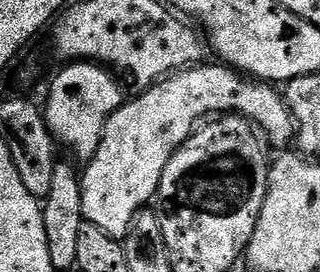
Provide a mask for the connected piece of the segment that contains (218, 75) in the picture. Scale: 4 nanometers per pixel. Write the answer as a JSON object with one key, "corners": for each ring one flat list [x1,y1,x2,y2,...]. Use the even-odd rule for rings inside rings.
{"corners":[[225,64,206,65,192,66,189,70,180,70,177,74,163,78,150,89,141,91,137,95,139,98,134,98,131,102,130,99,123,101,120,109,108,119,96,156,91,162,85,163,84,173,81,175,82,216,85,221,96,224,96,228,108,232,108,236,125,239,134,217,143,213,144,208,149,207,146,206,149,202,151,205,155,201,164,168,168,168,168,160,172,160,174,153,190,139,199,123,211,116,239,114,241,118,254,123,271,147,286,146,289,142,291,145,296,134,294,117,290,115,285,97,279,91,277,94,273,85,251,80]]}

